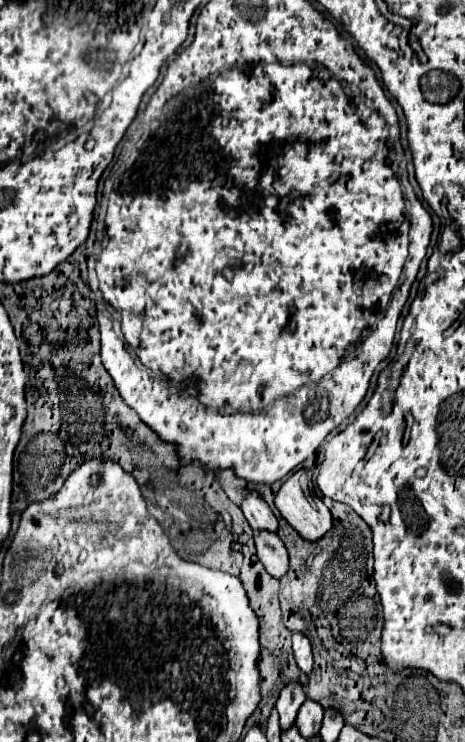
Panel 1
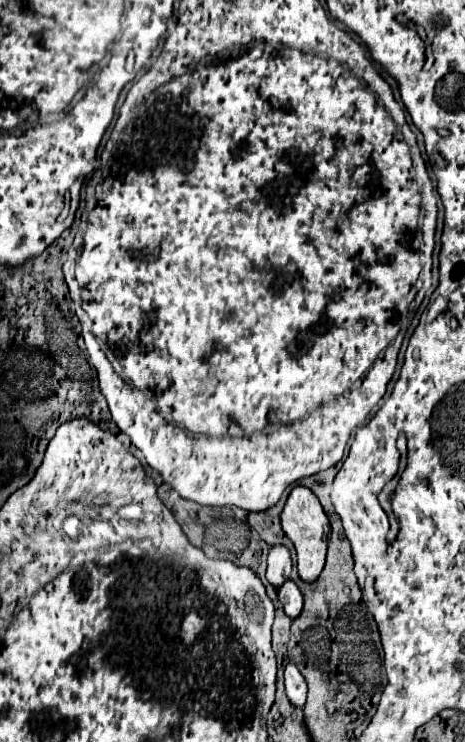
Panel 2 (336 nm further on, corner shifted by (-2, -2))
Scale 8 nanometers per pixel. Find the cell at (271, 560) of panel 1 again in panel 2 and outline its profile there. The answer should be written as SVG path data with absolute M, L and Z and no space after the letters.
M291 579L279 589L279 601L281 601L287 617L291 617L291 619L299 617L299 613L303 609L303 597L301 597L297 585Z

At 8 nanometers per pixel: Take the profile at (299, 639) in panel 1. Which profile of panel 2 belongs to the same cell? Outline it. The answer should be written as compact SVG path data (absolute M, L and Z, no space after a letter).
M289 663L285 667L285 691L287 691L287 699L289 699L291 705L295 705L295 707L305 705L307 683L305 683L303 675L299 673L299 669L293 663Z

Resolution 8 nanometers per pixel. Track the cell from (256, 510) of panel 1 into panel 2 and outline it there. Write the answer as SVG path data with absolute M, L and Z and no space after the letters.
M275 545L271 547L269 551L269 559L267 559L267 581L279 589L287 579L289 579L289 573L291 573L291 555L289 555L289 549L283 547L283 545Z

